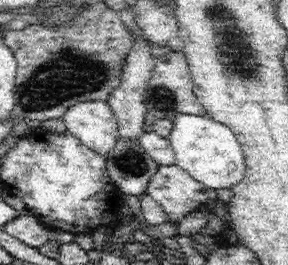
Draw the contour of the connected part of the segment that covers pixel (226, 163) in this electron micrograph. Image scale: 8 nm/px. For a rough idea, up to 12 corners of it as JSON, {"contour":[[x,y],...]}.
{"contour":[[180,114],[175,163],[204,186],[243,179],[241,146],[208,115]]}

